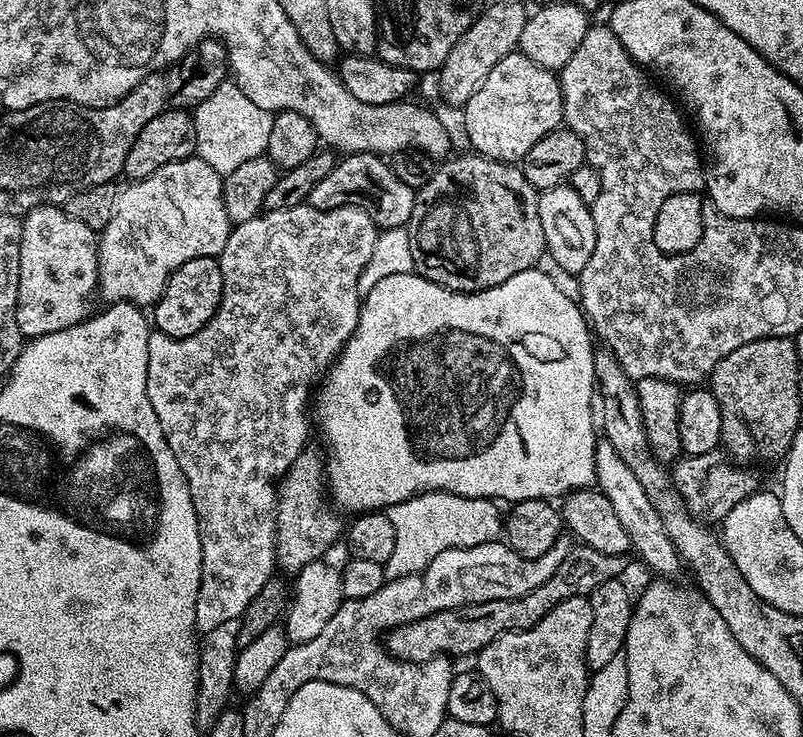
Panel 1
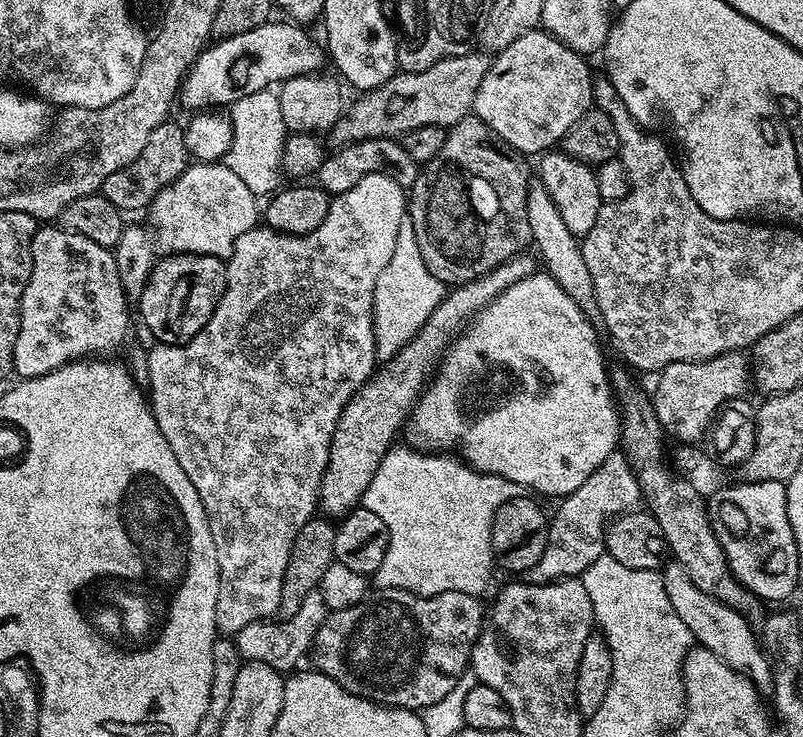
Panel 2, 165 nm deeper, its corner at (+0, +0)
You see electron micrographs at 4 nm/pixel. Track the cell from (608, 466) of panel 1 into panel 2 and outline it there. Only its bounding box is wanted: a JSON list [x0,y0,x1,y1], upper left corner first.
[660,559,772,689]

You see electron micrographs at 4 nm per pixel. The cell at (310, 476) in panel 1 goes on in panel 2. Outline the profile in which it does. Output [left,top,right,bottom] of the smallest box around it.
[319,253,537,518]

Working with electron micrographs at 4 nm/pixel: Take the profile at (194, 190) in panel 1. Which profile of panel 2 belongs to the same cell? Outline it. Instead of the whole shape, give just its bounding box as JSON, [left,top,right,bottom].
[150,162,257,261]

